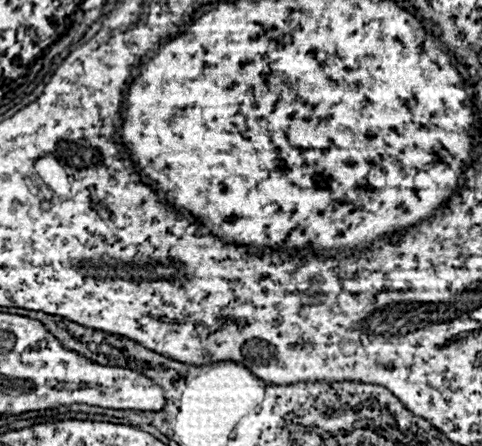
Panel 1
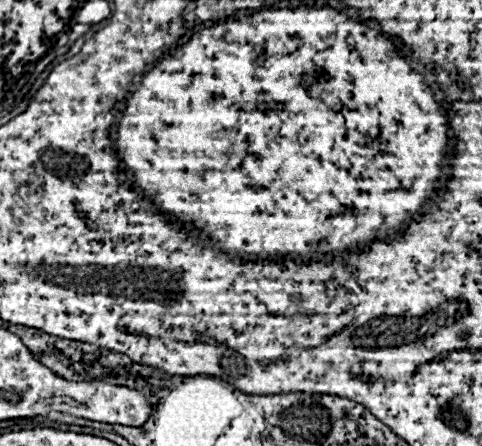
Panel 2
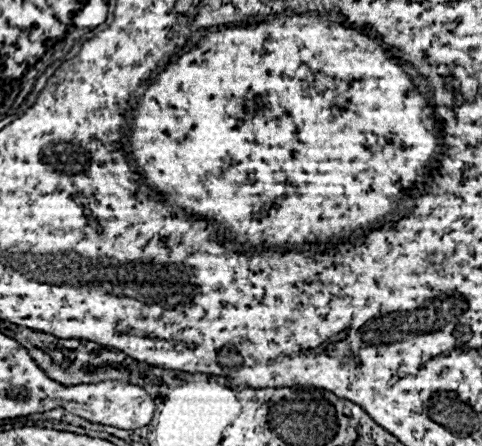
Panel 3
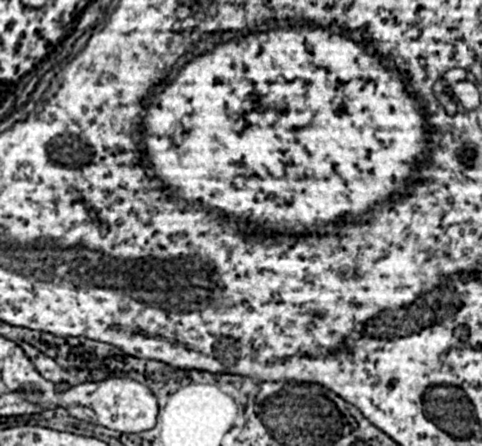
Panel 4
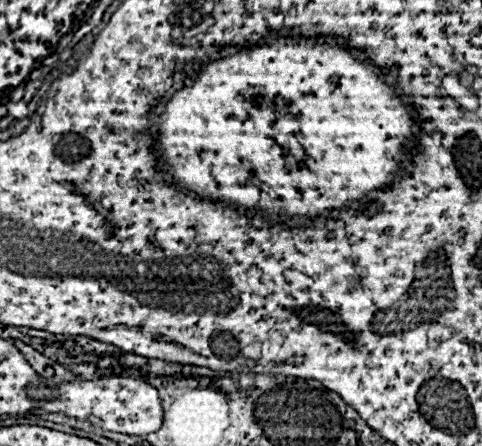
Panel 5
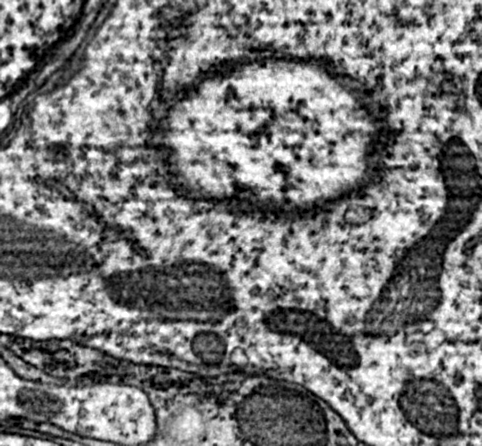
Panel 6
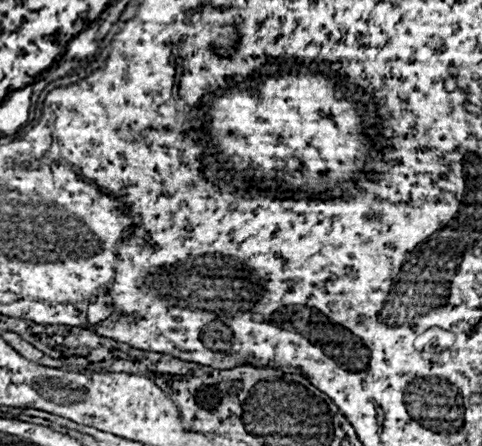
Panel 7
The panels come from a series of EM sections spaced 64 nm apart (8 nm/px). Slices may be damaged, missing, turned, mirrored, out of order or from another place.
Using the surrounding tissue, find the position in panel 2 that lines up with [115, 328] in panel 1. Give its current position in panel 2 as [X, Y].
[95, 341]

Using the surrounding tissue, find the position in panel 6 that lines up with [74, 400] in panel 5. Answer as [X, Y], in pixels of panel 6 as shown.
[61, 408]

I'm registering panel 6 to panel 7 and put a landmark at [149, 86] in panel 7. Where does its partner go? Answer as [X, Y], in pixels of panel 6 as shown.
[128, 95]

